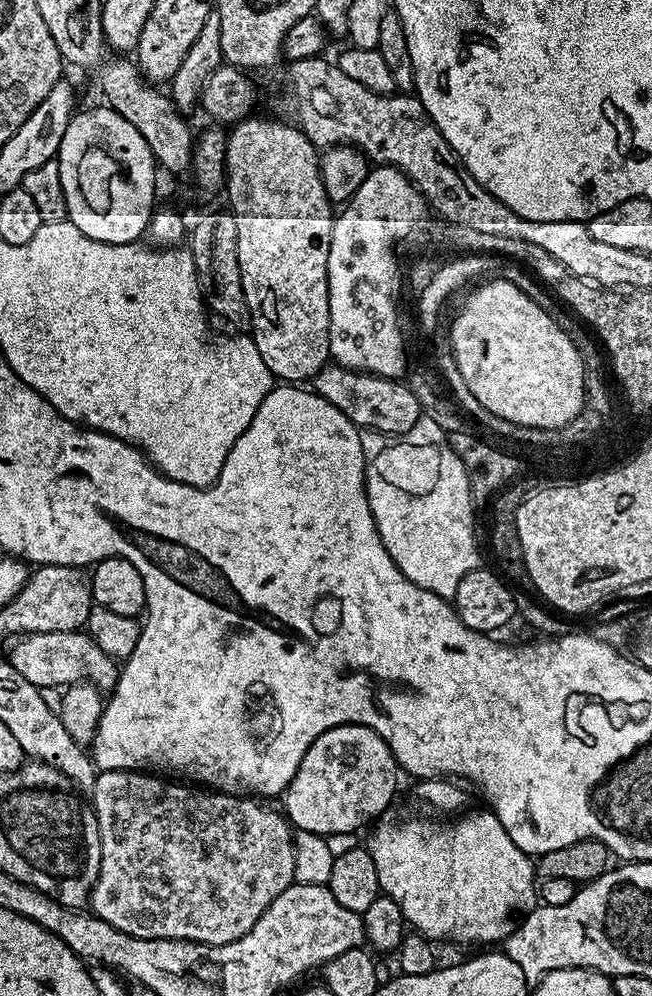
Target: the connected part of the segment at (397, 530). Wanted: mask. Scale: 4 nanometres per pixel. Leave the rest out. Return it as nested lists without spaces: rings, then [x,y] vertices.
[[[427,418],[420,419],[409,432],[398,437],[386,436],[383,432],[371,430],[364,430],[360,433],[360,441],[364,451],[364,489],[368,495],[370,510],[374,514],[376,529],[382,538],[382,546],[386,546],[386,550],[392,561],[398,566],[398,570],[402,570],[402,574],[406,574],[406,578],[410,578],[410,582],[414,582],[418,587],[430,590],[439,596],[452,598],[455,597],[458,590],[458,582],[462,582],[462,578],[466,578],[466,574],[470,574],[475,568],[481,567],[482,560],[480,560],[479,550],[476,549],[477,513],[473,509],[470,498],[470,482],[458,454],[454,454],[454,450],[449,446],[448,438],[449,433],[444,432],[442,426],[438,426],[438,422]]]

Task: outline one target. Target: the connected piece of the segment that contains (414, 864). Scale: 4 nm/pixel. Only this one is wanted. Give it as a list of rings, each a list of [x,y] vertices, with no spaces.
[[[491,810],[483,811],[457,815],[453,824],[439,824],[420,816],[409,820],[384,818],[371,829],[366,841],[370,858],[374,858],[374,870],[378,870],[381,893],[394,898],[405,921],[433,942],[457,940],[460,944],[492,946],[495,940],[507,941],[521,920],[537,907],[538,872],[533,857],[510,842],[510,834]]]

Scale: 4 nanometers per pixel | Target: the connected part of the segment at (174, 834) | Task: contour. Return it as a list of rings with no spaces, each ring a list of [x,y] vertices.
[[[131,770],[126,772],[100,772],[99,775],[97,775],[94,790],[90,793],[90,807],[96,814],[98,838],[100,839],[100,849],[102,850],[102,862],[98,870],[98,878],[96,879],[96,884],[92,887],[92,895],[90,897],[91,911],[98,918],[110,922],[110,926],[122,930],[122,934],[130,934],[134,938],[170,938],[171,940],[189,940],[190,942],[198,942],[199,944],[229,944],[238,938],[242,938],[252,929],[254,922],[258,922],[258,918],[262,918],[262,914],[268,909],[270,902],[274,902],[274,898],[278,898],[278,894],[282,894],[282,890],[292,888],[296,880],[296,838],[293,825],[290,823],[287,815],[281,814],[279,811],[276,813],[272,808],[263,808],[260,804],[263,803],[257,802],[252,798],[230,796],[226,792],[205,790],[200,786],[189,786],[184,782],[173,782],[171,779],[161,778],[159,775],[149,774],[147,772],[133,772]]]

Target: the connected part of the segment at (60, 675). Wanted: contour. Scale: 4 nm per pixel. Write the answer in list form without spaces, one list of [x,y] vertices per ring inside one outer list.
[[[84,630],[79,632],[29,632],[27,636],[17,639],[13,644],[16,645],[12,648],[10,663],[16,667],[18,674],[22,674],[22,678],[26,678],[26,682],[30,682],[41,690],[56,687],[59,689],[61,686],[87,682],[108,694],[115,689],[121,676],[121,665],[113,656],[106,654],[106,650],[102,650],[102,646],[98,646],[96,639]]]

